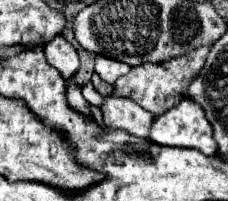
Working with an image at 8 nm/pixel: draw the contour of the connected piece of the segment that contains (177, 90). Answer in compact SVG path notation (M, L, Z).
M196 48L192 54L178 56L174 60L168 60L164 64L142 64L132 68L128 74L120 76L114 82L114 94L116 96L126 96L136 100L144 110L148 110L154 116L160 116L168 112L172 106L176 106L182 98L188 96L188 84L192 84L194 76L200 74L200 68L204 68L206 54L210 48Z

